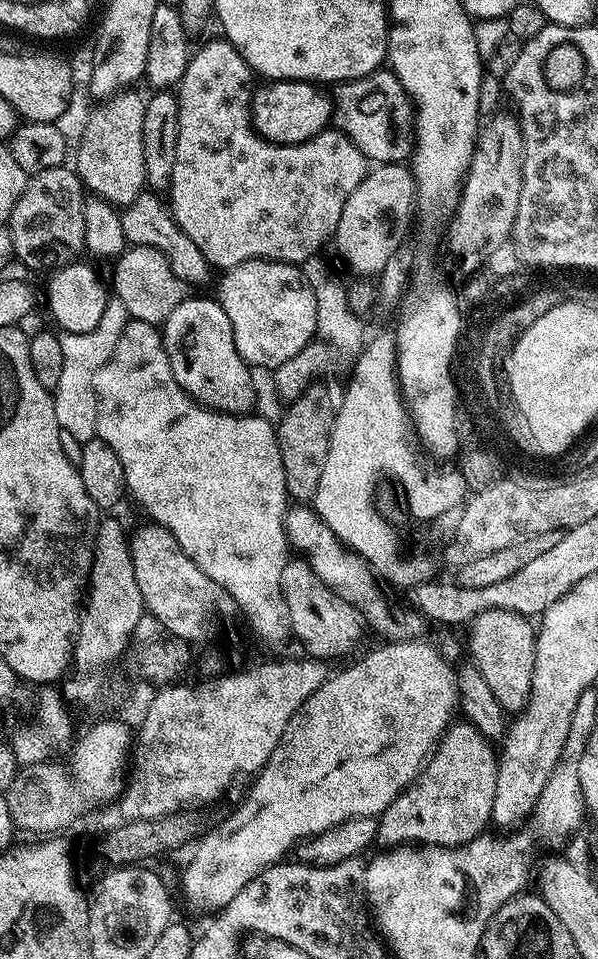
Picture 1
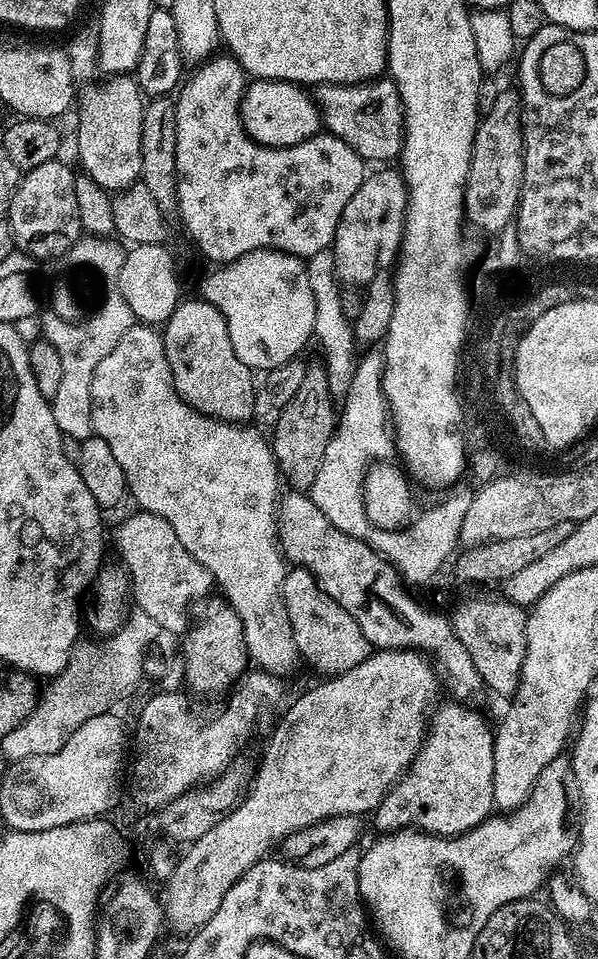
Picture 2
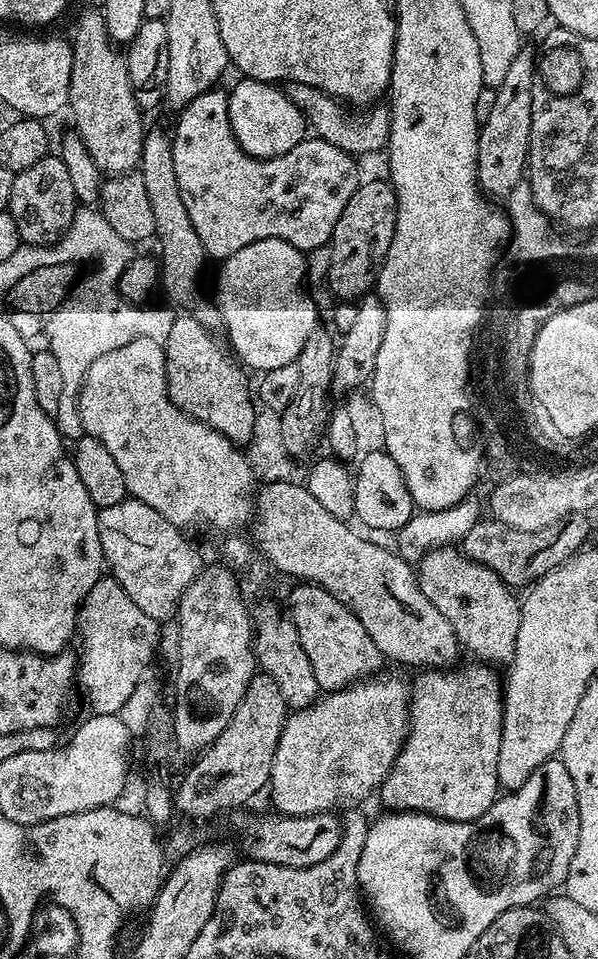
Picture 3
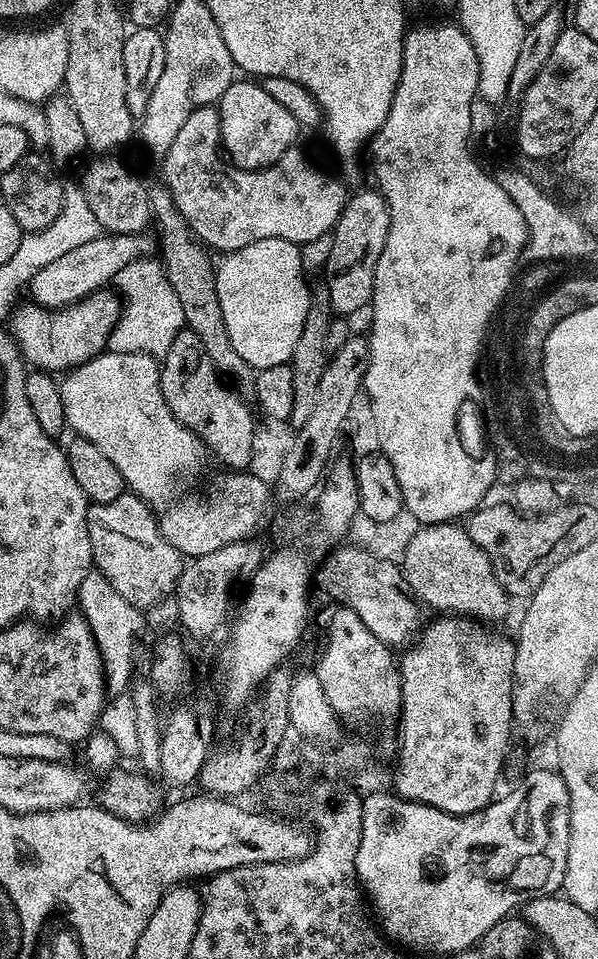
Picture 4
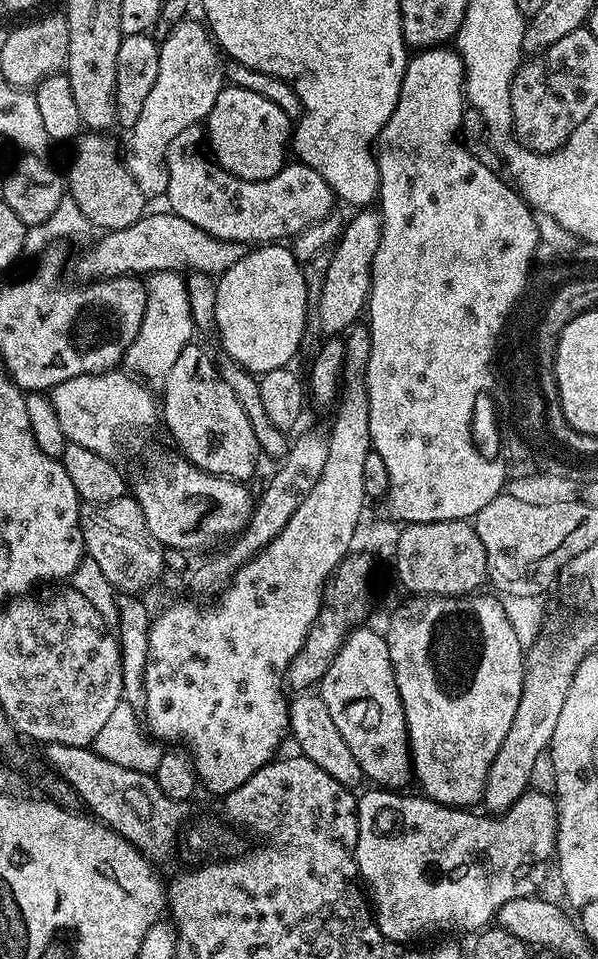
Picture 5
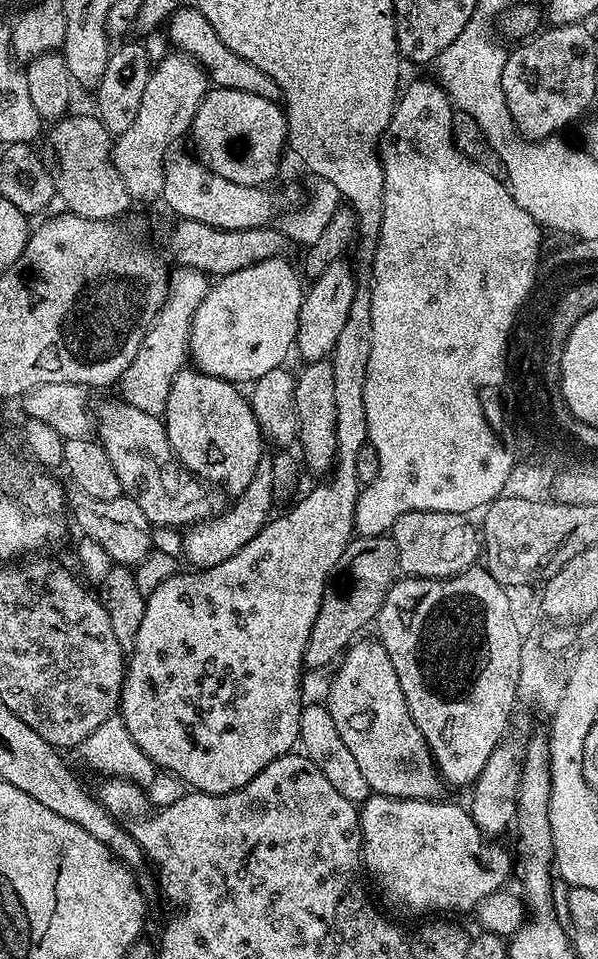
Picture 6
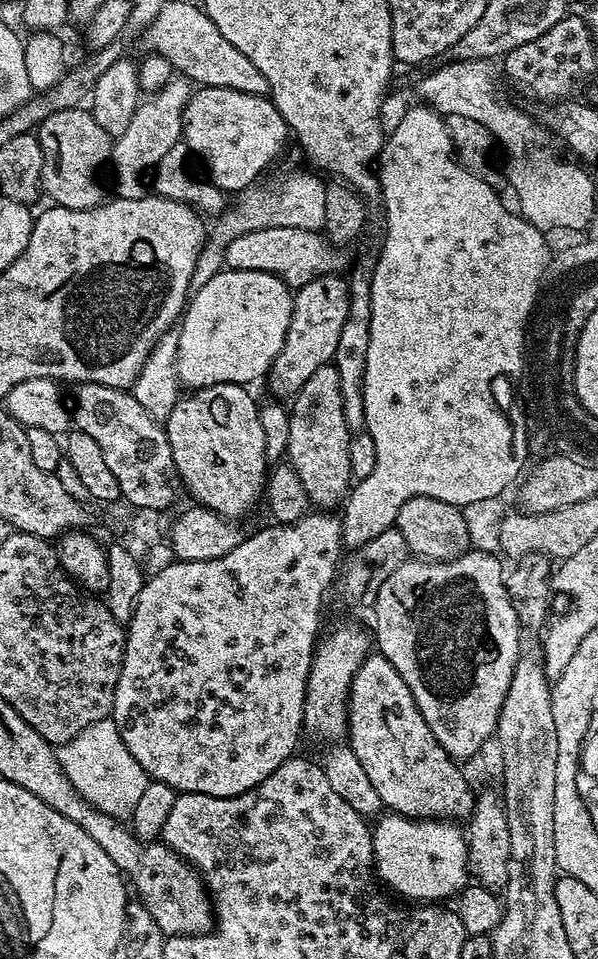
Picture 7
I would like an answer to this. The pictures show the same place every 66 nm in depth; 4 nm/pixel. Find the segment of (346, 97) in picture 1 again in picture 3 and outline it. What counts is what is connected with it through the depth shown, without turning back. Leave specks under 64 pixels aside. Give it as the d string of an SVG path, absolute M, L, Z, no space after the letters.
M287 81L283 85L284 93L302 110L304 121L308 123L309 129L319 139L330 142L338 146L343 152L351 154L353 157L361 158L367 152L376 152L387 149L388 135L390 134L390 122L392 113L387 107L368 106L363 109L364 112L359 116L359 111L345 106L341 101L335 100L330 94L318 90L314 86L306 86L306 82Z

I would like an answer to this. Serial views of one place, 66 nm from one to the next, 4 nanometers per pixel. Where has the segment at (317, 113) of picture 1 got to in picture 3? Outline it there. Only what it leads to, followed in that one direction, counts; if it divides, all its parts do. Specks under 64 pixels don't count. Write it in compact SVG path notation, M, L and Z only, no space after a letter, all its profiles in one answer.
M240 78L228 92L228 113L238 146L259 160L269 160L294 150L294 146L302 143L310 132L302 110L290 102L283 87L267 80Z

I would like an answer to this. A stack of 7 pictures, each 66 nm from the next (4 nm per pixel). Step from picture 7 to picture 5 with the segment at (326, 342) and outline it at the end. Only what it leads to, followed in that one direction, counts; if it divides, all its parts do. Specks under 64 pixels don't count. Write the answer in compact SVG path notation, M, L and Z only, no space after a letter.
M360 210L356 217L344 228L340 241L331 249L329 269L326 270L326 282L323 283L322 298L317 308L315 323L332 338L347 333L348 329L361 319L368 303L368 293L372 290L372 263L378 250L382 222L376 210Z

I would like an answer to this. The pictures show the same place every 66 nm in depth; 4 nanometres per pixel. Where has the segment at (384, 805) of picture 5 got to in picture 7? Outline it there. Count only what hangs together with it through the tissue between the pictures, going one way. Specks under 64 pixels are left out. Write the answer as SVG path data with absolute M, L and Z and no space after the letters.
M381 815L372 828L372 862L377 877L408 902L444 902L447 896L463 892L470 883L468 842L465 829L456 824L444 818Z

